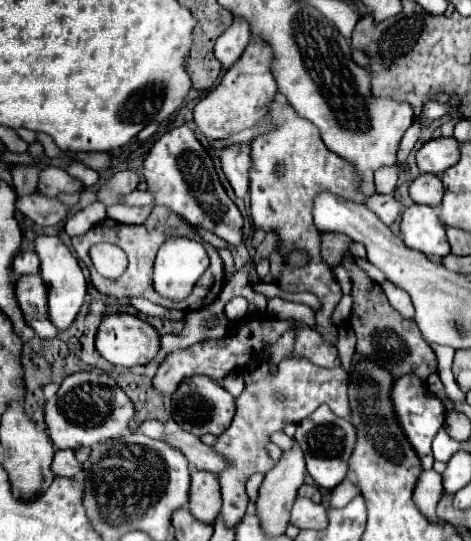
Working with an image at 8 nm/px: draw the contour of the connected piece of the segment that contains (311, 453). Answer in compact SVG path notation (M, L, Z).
M321 405L315 413L311 413L307 419L303 419L297 425L295 441L301 445L305 453L307 471L313 477L313 481L323 489L333 489L339 485L347 475L347 459L351 457L351 451L355 447L355 427L349 419L337 417L329 411L327 405Z

